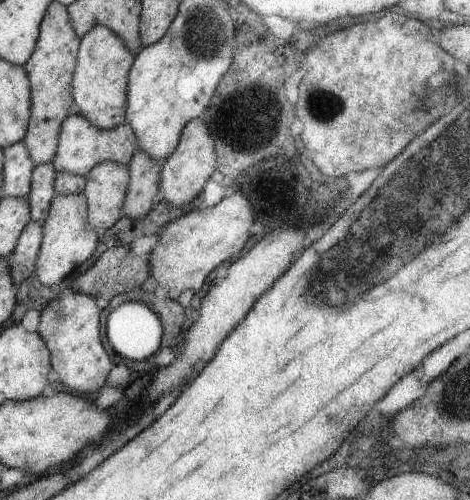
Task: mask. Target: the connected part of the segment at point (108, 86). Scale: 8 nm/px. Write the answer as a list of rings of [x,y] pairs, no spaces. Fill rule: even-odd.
[[[95,25],[81,38],[73,75],[73,109],[97,129],[115,129],[125,124],[127,83],[136,55],[107,26]]]

